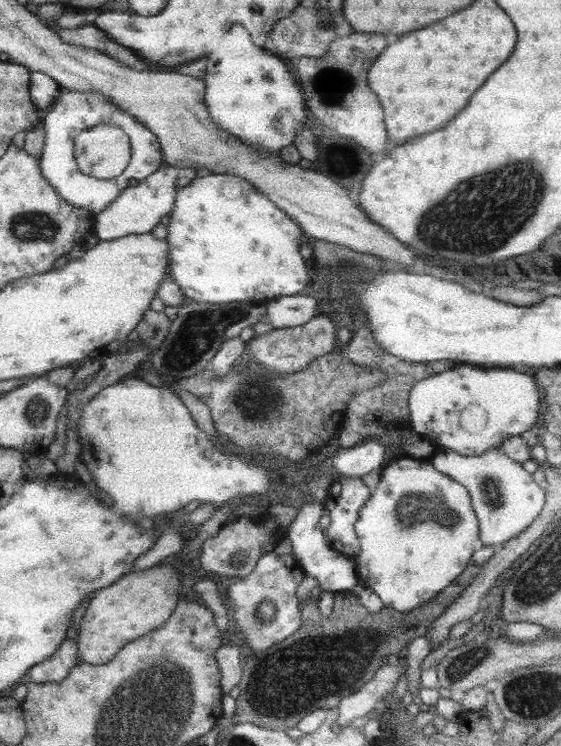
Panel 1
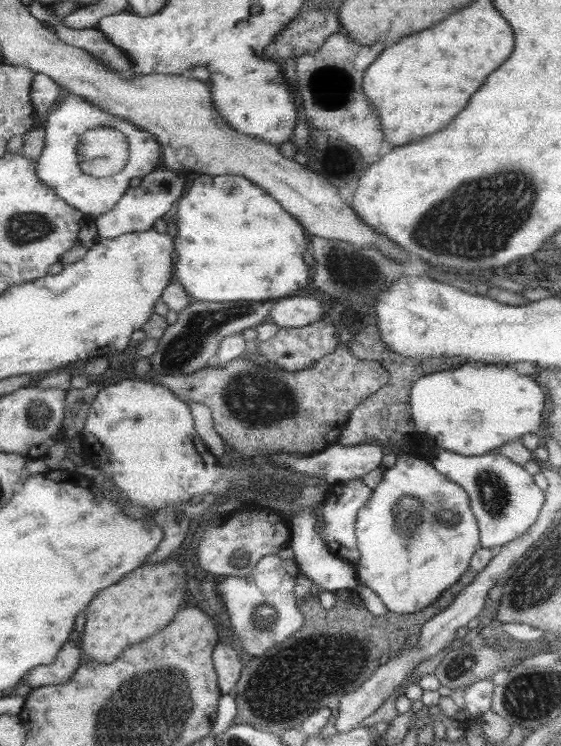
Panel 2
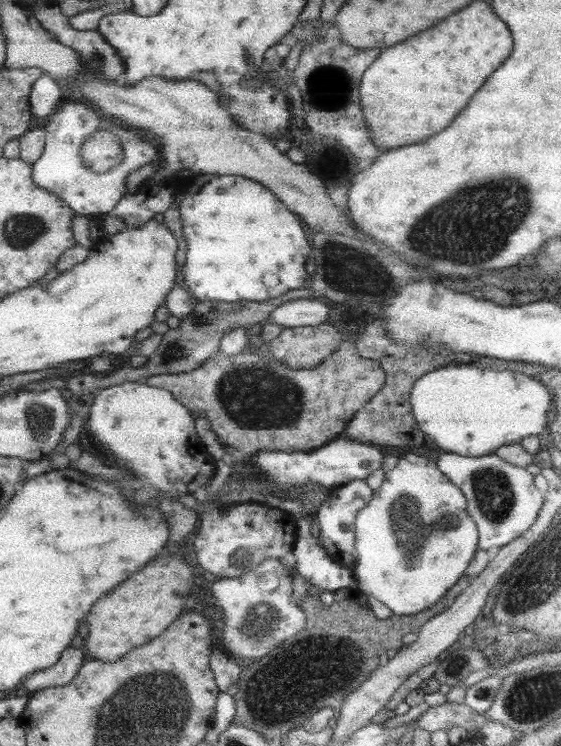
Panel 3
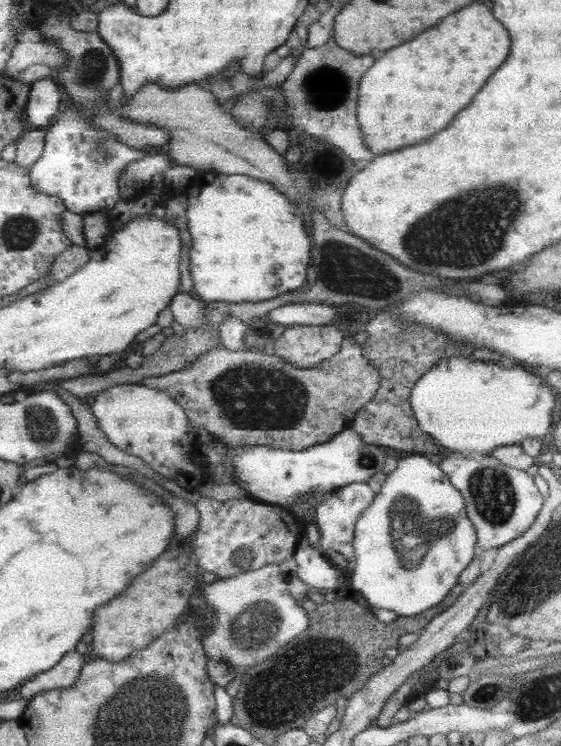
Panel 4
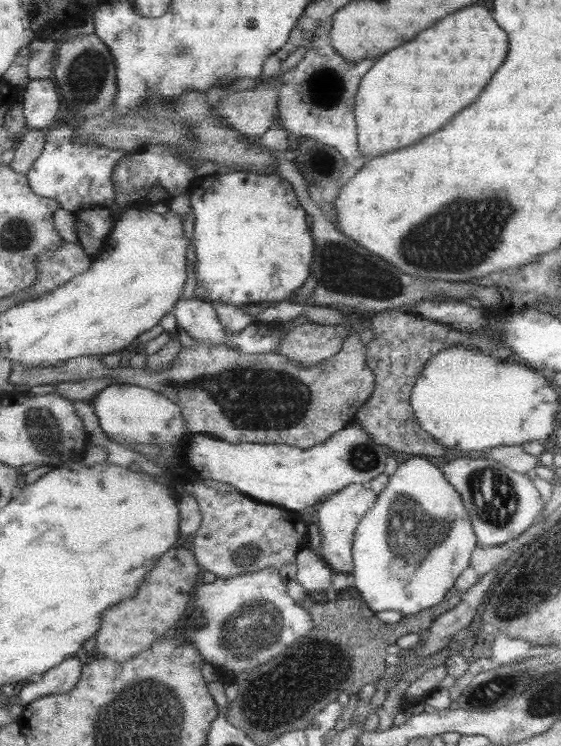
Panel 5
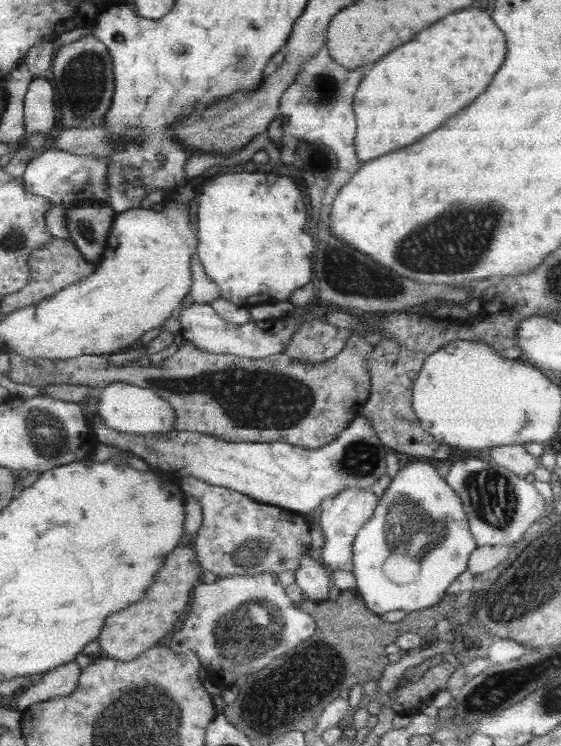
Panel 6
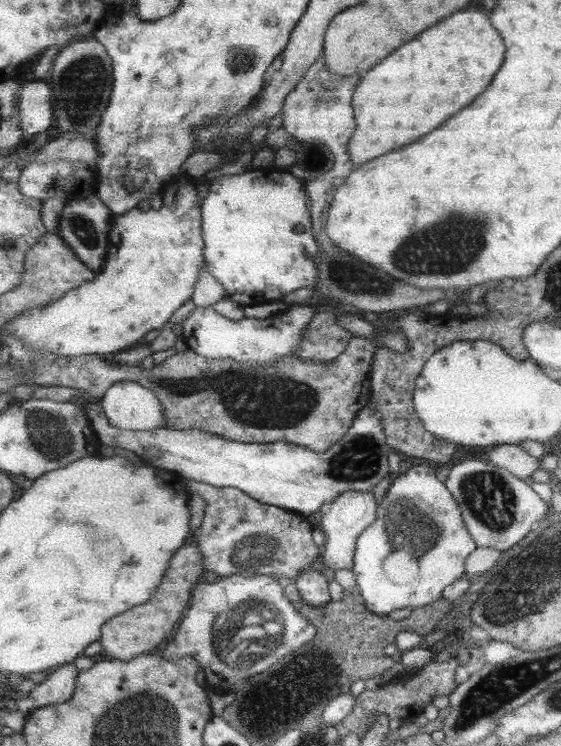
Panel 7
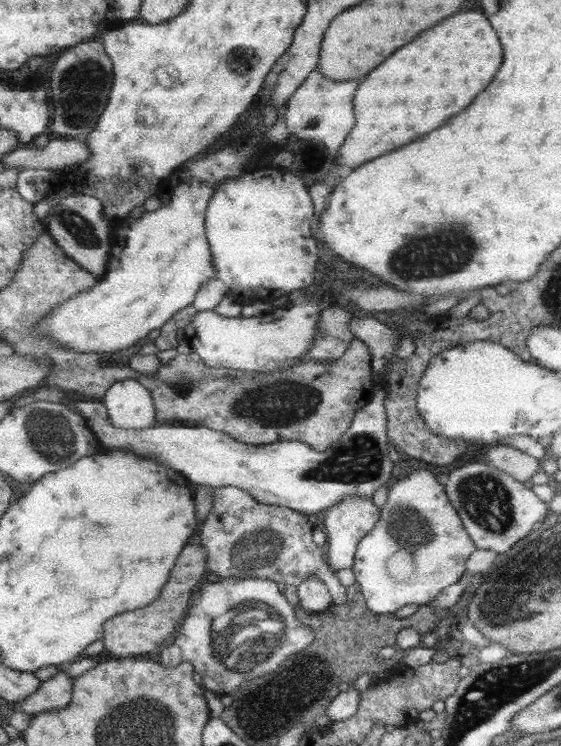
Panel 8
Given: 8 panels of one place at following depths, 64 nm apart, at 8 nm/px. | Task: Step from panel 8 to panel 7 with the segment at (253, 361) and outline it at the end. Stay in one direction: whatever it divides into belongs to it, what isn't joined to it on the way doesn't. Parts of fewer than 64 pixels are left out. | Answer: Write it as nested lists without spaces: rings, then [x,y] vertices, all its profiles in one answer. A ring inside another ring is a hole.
[[[294,306],[294,308],[286,308],[284,312],[271,314],[268,318],[247,316],[236,321],[224,318],[213,307],[196,307],[181,324],[182,338],[188,348],[206,359],[230,358],[242,365],[252,365],[252,367],[261,365],[264,368],[280,357],[294,355],[294,349],[300,337],[304,335],[306,327],[310,326],[314,314],[314,308]]]

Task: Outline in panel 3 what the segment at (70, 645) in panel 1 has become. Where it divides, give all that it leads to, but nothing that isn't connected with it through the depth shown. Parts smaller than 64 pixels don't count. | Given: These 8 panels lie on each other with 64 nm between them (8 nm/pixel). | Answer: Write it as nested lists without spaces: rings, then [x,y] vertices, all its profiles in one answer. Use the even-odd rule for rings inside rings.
[[[70,646],[60,653],[56,664],[34,671],[21,686],[27,690],[27,696],[46,687],[66,686],[76,677],[86,659],[84,649]]]

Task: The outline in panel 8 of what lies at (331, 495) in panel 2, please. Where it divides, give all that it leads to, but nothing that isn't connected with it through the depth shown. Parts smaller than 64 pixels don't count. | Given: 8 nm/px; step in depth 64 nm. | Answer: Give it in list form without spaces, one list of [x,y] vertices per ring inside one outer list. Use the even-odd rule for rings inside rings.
[[[350,496],[344,499],[336,506],[330,506],[324,512],[324,518],[321,520],[321,527],[324,529],[328,541],[328,566],[335,572],[342,569],[352,569],[354,557],[358,543],[365,534],[374,528],[379,520],[379,508],[374,504],[372,498]]]

